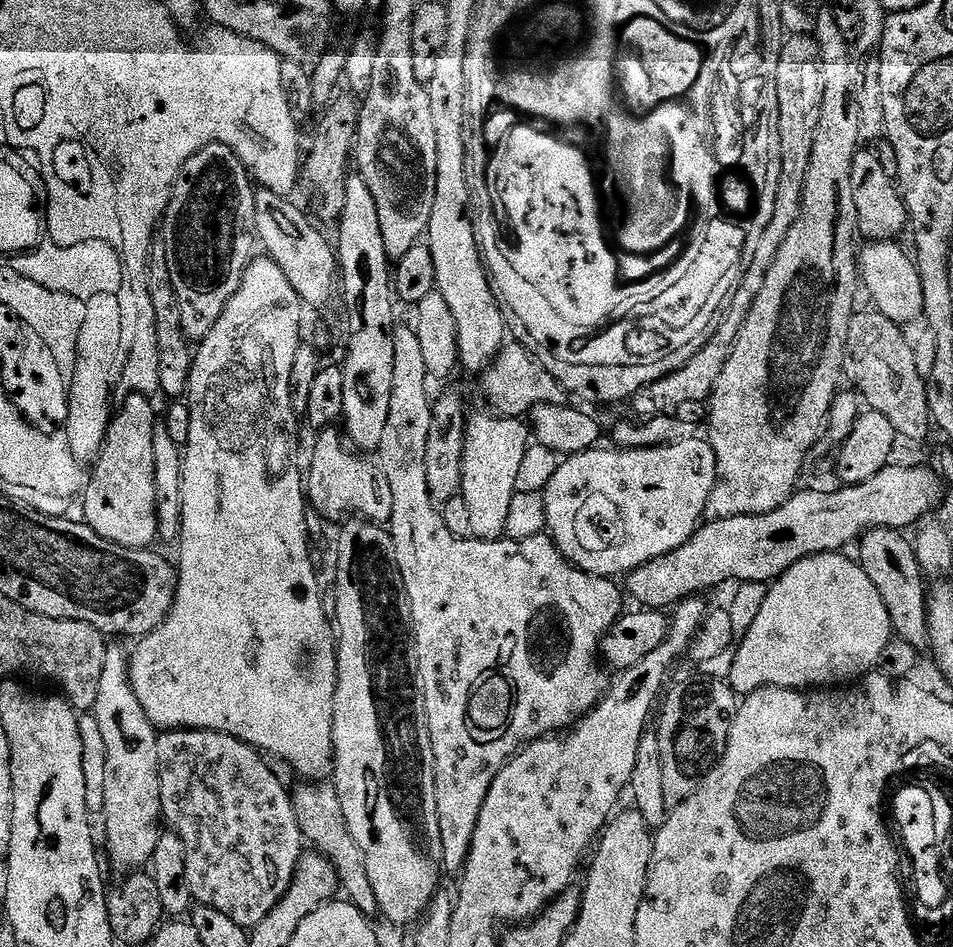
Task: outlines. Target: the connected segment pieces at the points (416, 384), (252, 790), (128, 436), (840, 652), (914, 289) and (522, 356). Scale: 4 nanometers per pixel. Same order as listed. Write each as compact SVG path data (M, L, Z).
M397 327L394 334L394 386L390 386L390 414L386 417L386 431L382 433L382 442L378 449L380 469L390 481L390 491L394 494L394 510L390 521L390 531L394 542L394 554L398 558L398 566L402 570L402 582L408 595L408 615L412 622L412 640L416 644L416 671L418 687L426 710L426 722L430 730L430 742L434 750L434 798L438 798L438 830L442 834L442 858L440 859L445 873L459 874L464 870L464 863L474 838L474 826L478 822L478 814L482 810L482 802L486 802L486 794L498 778L498 774L508 765L509 760L524 747L536 740L543 740L553 734L563 733L573 727L585 714L595 708L604 693L610 687L610 676L602 667L601 652L604 635L614 627L625 611L625 593L615 579L607 576L592 576L580 568L569 564L557 549L552 537L541 534L525 540L477 540L475 538L457 539L447 529L443 511L438 507L430 494L430 482L426 482L426 438L430 438L430 418L432 417L433 397L428 397L430 377L425 359L422 358L422 347L416 336L415 327Z
M177 728L165 731L158 739L158 762L160 763L160 801L162 802L160 815L163 823L175 832L178 838L182 838L182 846L186 846L186 882L193 901L196 904L214 906L214 910L226 914L226 918L238 922L238 926L242 926L245 930L255 928L258 922L262 922L262 918L266 918L266 914L270 914L270 910L274 910L274 906L278 906L278 902L286 894L294 878L300 857L306 852L306 841L298 826L298 818L294 814L289 789L287 787L284 789L283 782L272 773L271 766L267 764L269 761L257 749L243 744L238 738L228 736L225 732L207 732L201 728Z
M128 396L115 409L108 425L104 447L94 461L96 469L87 477L82 492L83 523L102 538L127 548L153 547L160 527L154 494L154 426L158 419L153 401L147 396Z
M838 551L808 556L771 581L754 626L735 645L736 657L728 675L733 692L747 694L759 688L828 690L859 681L879 665L886 642L894 639L890 614L886 614L886 602L866 570L853 557L844 555L848 554Z
M871 241L867 243L859 251L858 254L858 272L864 287L864 284L875 304L875 309L884 314L886 318L894 321L901 326L908 326L908 323L918 321L924 315L924 290L922 290L922 282L919 272L916 268L915 259L908 253L904 252L903 248L898 246L897 241Z
M508 342L500 349L495 360L483 373L484 396L489 400L491 411L509 418L524 418L539 404L568 404L566 389L554 378L550 370L536 359L523 343Z

